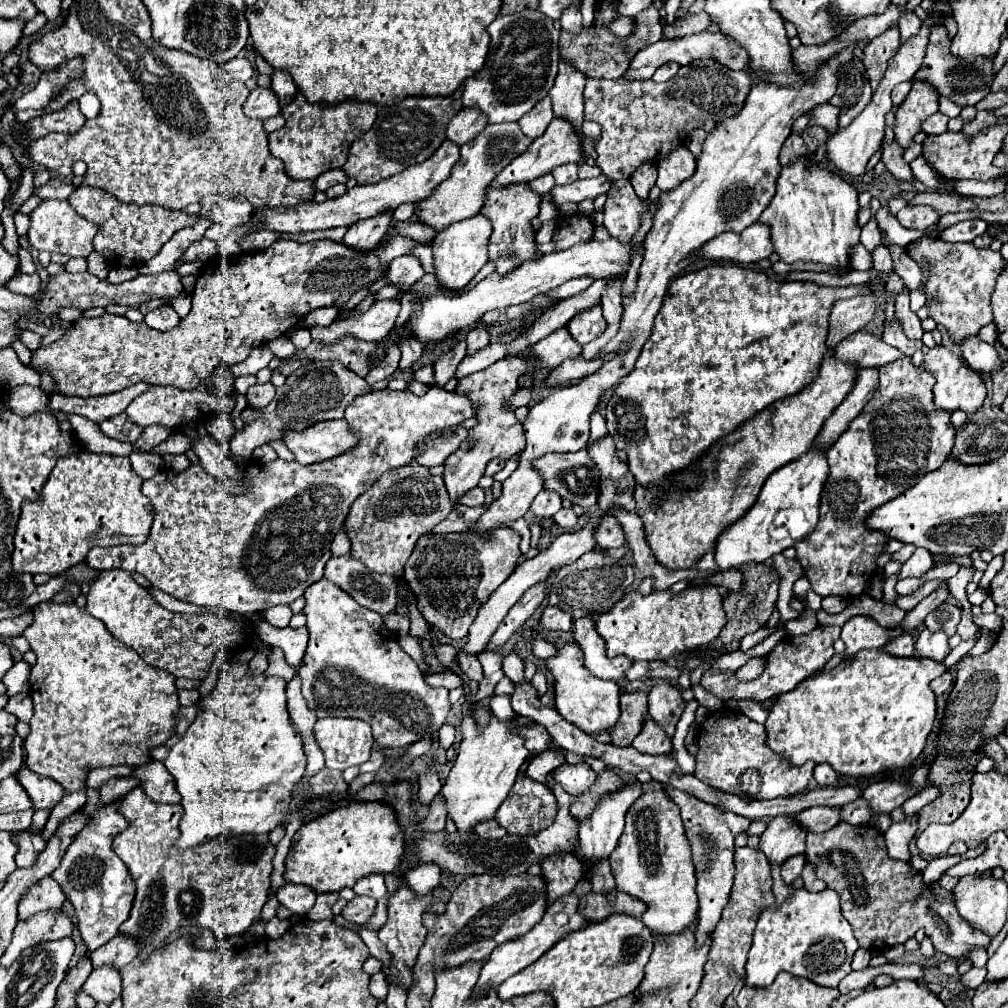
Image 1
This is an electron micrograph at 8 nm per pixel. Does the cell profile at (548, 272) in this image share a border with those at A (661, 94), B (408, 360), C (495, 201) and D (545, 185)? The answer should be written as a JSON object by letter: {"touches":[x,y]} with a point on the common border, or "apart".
{"A":{"touches":[620,238]},"B":{"touches":[416,336]},"C":{"touches":[518,266]},"D":"apart"}

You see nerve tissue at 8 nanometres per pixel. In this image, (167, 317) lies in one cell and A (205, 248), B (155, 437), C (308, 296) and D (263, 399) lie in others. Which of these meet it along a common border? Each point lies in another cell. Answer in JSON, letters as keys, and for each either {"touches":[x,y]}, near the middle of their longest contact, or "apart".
{"A":"apart","B":"apart","C":{"touches":[159,329]},"D":"apart"}

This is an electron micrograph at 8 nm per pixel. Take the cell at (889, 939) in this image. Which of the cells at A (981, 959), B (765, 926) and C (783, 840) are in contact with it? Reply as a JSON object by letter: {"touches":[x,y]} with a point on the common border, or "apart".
{"A":{"touches":[975,946]},"B":{"touches":[844,915]},"C":{"touches":[805,843]}}

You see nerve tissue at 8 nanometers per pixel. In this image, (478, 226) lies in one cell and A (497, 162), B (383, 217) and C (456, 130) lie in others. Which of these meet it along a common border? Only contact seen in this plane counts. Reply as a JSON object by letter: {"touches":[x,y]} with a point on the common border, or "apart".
{"A":{"touches":[458,221]},"B":"apart","C":"apart"}

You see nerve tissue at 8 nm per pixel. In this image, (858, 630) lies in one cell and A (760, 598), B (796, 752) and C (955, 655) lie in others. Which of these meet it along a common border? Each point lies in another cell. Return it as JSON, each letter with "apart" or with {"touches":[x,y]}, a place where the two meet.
{"A":"apart","B":{"touches":[865,649]},"C":"apart"}

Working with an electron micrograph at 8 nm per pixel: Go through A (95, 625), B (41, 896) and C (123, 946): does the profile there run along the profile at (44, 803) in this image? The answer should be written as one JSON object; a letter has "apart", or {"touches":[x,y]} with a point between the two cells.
{"A":{"touches":[46,777]},"B":"apart","C":"apart"}

